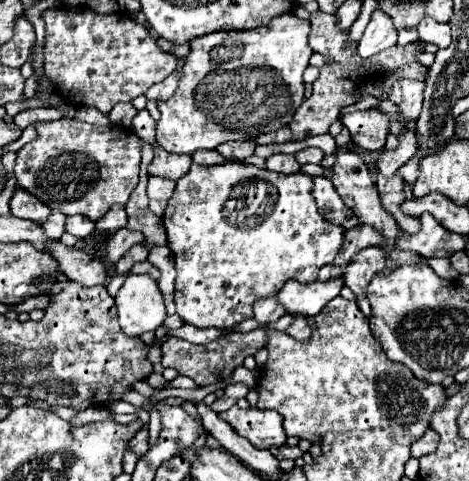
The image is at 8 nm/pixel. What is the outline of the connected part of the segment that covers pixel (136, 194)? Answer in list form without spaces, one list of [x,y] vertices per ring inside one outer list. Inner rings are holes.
[[[141,140],[141,154],[143,154],[143,162],[141,162],[141,178],[137,188],[133,190],[125,210],[129,216],[127,228],[129,230],[137,230],[145,236],[143,244],[147,250],[151,250],[153,246],[165,246],[167,244],[167,236],[165,236],[165,228],[163,228],[163,220],[161,216],[153,214],[149,210],[149,196],[145,192],[147,188],[147,178],[149,178],[149,164],[153,160],[153,146],[145,140]]]

